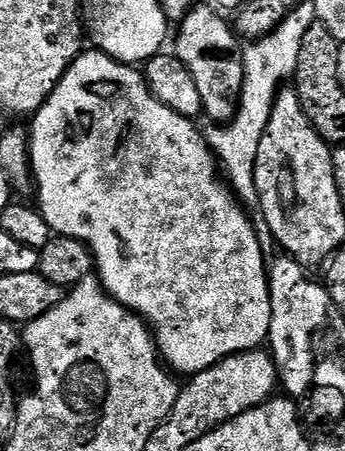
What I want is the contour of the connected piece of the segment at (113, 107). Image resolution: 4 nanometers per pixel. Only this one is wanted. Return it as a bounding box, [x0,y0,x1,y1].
[31,51,273,378]

